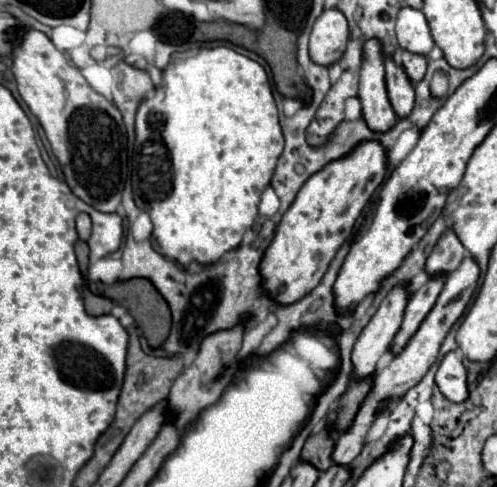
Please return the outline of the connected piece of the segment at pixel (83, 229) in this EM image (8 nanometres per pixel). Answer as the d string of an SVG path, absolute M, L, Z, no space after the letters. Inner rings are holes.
M80 212L78 218L76 218L76 230L78 230L78 236L80 240L88 240L90 238L90 230L92 230L92 222L90 222L90 216Z

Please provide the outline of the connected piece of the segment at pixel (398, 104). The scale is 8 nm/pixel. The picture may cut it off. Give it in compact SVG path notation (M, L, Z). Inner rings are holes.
M386 56L386 88L394 112L400 118L406 118L414 106L414 84L406 70L398 66L392 56Z

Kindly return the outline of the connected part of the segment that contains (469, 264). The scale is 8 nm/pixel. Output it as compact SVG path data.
M466 256L460 262L460 266L446 276L444 288L442 288L442 292L440 292L434 308L424 318L424 322L420 324L420 328L416 330L416 334L408 340L408 344L404 346L404 350L398 352L396 355L391 352L385 352L382 355L380 365L379 367L377 365L375 370L374 386L372 386L370 394L366 396L366 400L362 402L362 406L360 406L360 410L358 410L358 414L354 418L352 428L346 430L344 434L340 434L338 440L336 440L336 450L332 454L332 458L334 458L336 464L350 464L360 454L362 444L366 440L366 434L372 428L378 410L386 408L392 402L392 398L394 398L394 396L390 396L390 392L408 392L412 386L416 386L422 380L422 376L428 372L428 368L436 362L438 350L440 350L446 334L450 332L450 328L454 326L454 322L462 316L466 304L470 302L472 294L476 292L478 278L480 278L480 266L478 266L478 262L472 256Z

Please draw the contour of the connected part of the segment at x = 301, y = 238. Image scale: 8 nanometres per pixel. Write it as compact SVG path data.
M362 140L350 154L328 162L304 182L292 206L282 216L274 240L260 264L264 284L268 284L268 292L272 292L280 304L292 304L300 300L304 292L316 288L338 248L350 236L362 208L384 182L386 172L388 154L384 146L378 140Z

